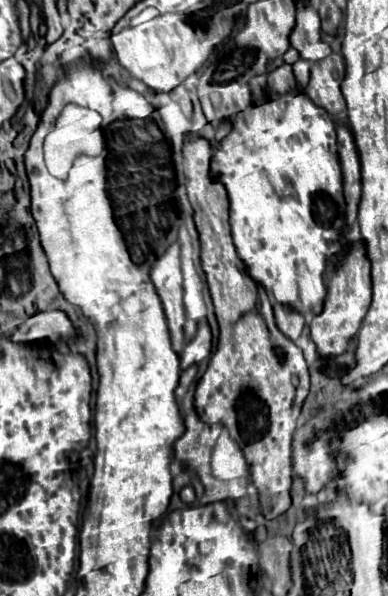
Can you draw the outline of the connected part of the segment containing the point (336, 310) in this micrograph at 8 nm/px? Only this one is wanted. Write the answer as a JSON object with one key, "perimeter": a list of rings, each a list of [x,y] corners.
{"perimeter":[[[354,243],[352,251],[340,257],[336,271],[328,283],[328,299],[324,301],[324,311],[320,315],[314,315],[310,321],[310,337],[316,343],[316,351],[322,359],[332,359],[348,349],[350,339],[360,329],[360,323],[370,307],[370,301],[372,301],[370,263],[368,257],[364,255],[364,245]]]}

